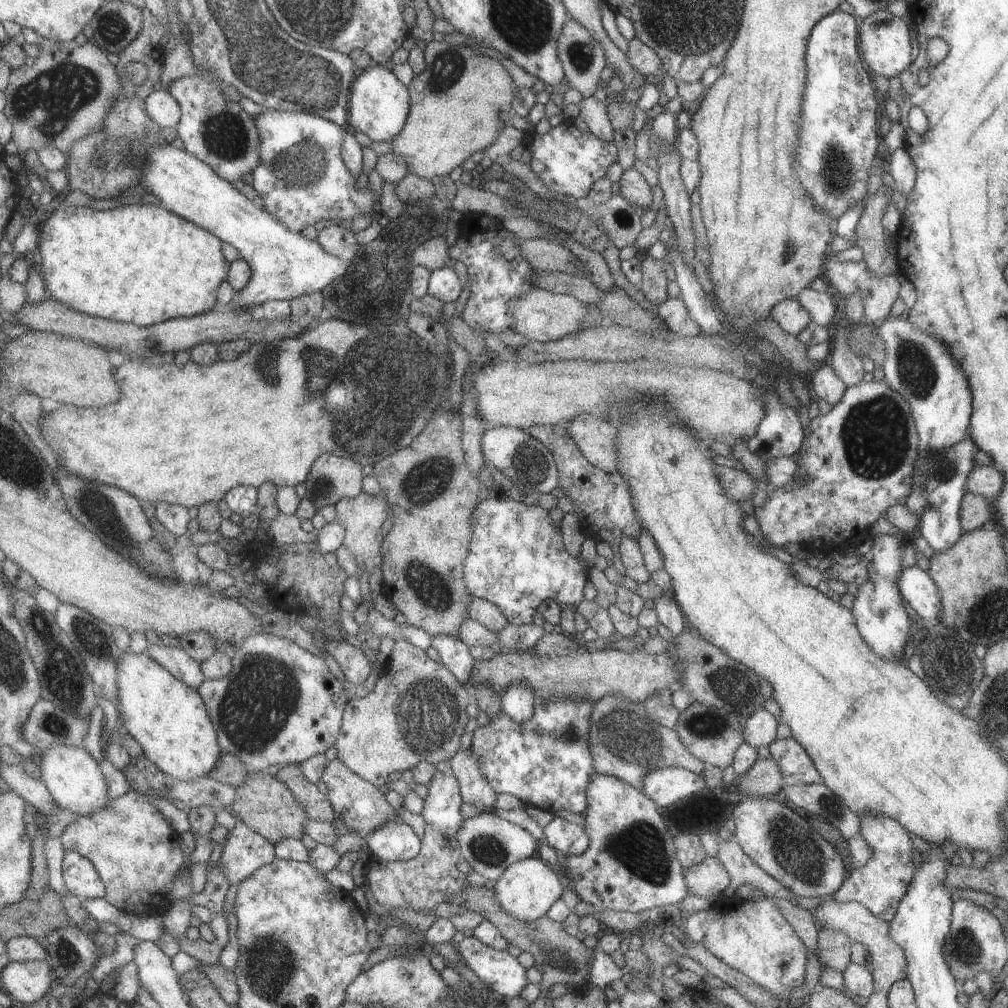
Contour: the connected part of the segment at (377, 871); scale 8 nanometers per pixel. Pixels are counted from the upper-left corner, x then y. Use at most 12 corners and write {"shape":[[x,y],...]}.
{"shape":[[434,765],[408,861],[367,860],[376,901],[414,911],[469,886],[455,867],[460,786]]}

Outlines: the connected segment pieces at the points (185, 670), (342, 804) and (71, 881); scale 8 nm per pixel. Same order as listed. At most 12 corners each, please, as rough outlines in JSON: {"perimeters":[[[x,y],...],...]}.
{"perimeters":[[[147,642],[147,653],[177,680],[198,690],[198,662],[178,646]],[[338,758],[321,779],[335,816],[364,839],[399,815]],[[64,851],[61,872],[71,895],[104,898],[101,877],[77,851]]]}

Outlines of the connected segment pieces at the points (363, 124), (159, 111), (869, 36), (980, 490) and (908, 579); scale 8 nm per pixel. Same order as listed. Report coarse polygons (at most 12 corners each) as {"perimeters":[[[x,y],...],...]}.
{"perimeters":[[[373,63],[349,87],[349,123],[372,142],[404,127],[410,94]],[[163,88],[149,90],[143,114],[160,127],[175,127],[180,108]],[[883,10],[857,18],[858,50],[871,74],[910,65],[907,23]],[[975,465],[964,492],[991,504],[1005,483],[990,465]],[[916,565],[898,577],[902,599],[923,619],[941,612],[933,579]]]}

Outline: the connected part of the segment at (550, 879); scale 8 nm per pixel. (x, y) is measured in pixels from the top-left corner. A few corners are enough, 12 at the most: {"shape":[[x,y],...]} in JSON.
{"shape":[[538,855],[507,865],[492,893],[514,919],[536,921],[563,888]]}

